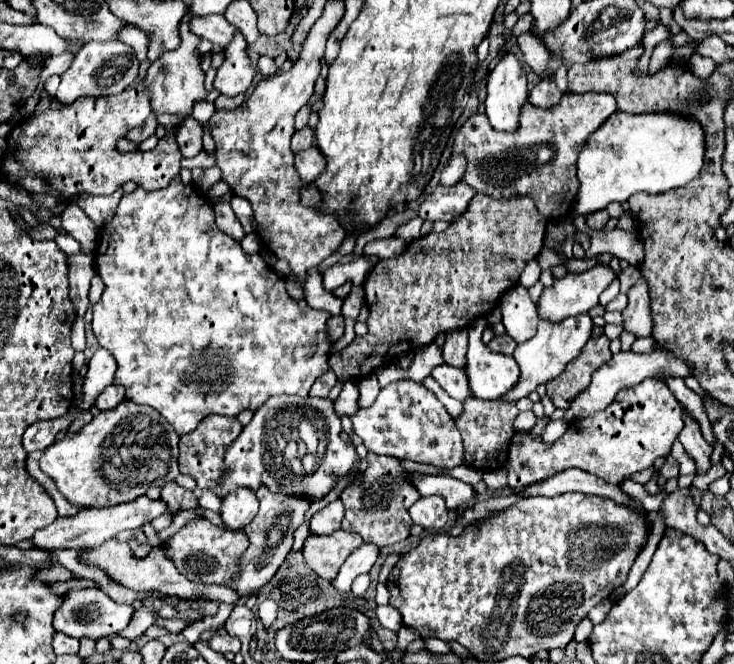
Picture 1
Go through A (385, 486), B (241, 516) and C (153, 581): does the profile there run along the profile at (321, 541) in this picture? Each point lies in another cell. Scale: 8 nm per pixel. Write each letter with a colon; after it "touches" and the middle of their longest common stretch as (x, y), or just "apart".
A: touches (353, 532)
B: apart
C: apart

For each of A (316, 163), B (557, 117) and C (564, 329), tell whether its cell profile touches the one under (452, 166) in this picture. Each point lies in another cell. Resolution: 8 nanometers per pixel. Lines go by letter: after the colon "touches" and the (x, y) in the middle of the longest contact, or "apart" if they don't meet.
A: apart
B: touches (466, 159)
C: apart

